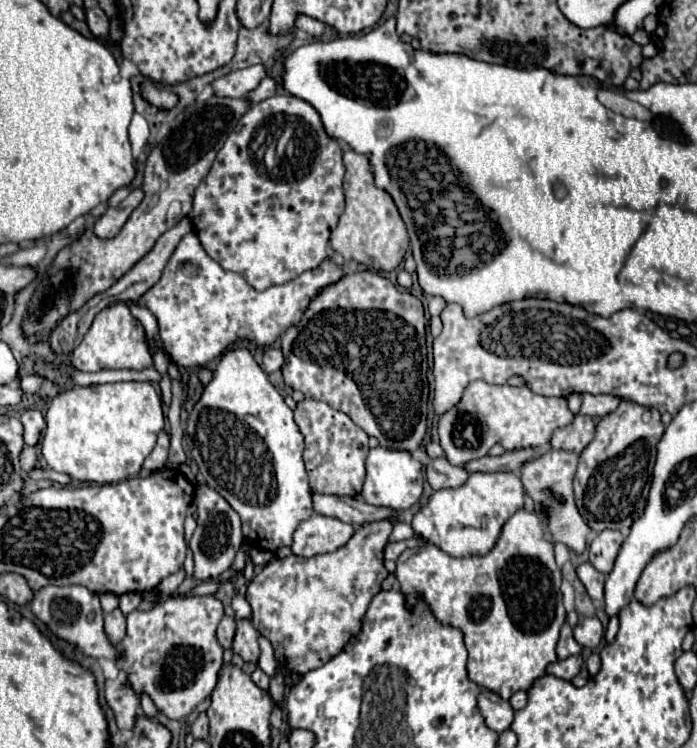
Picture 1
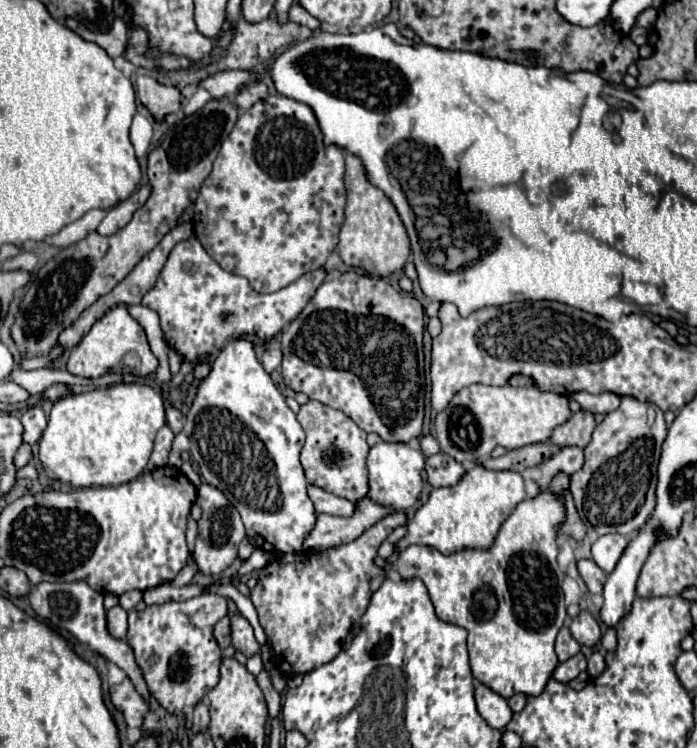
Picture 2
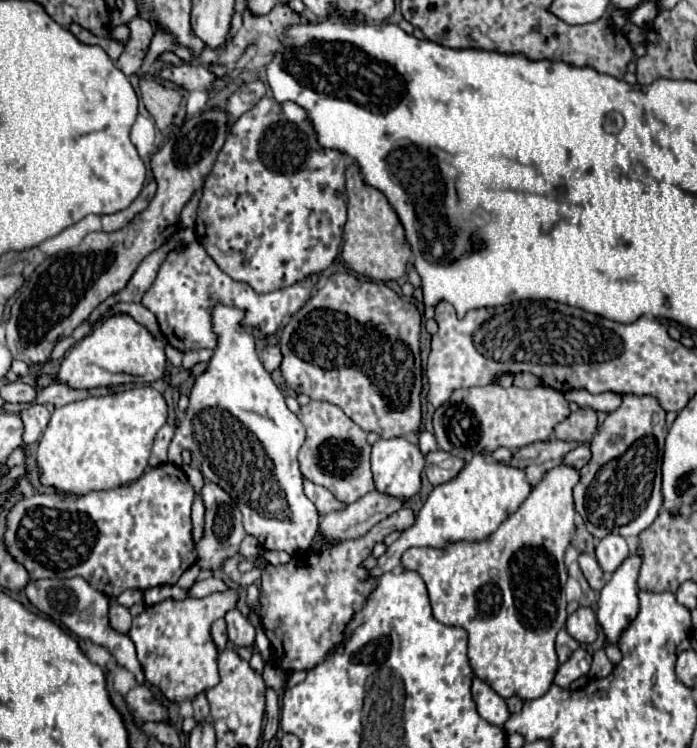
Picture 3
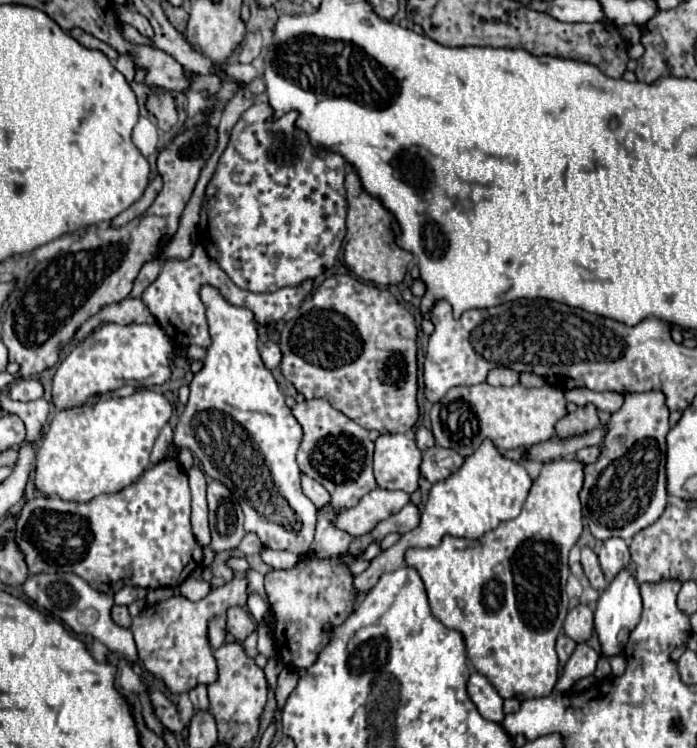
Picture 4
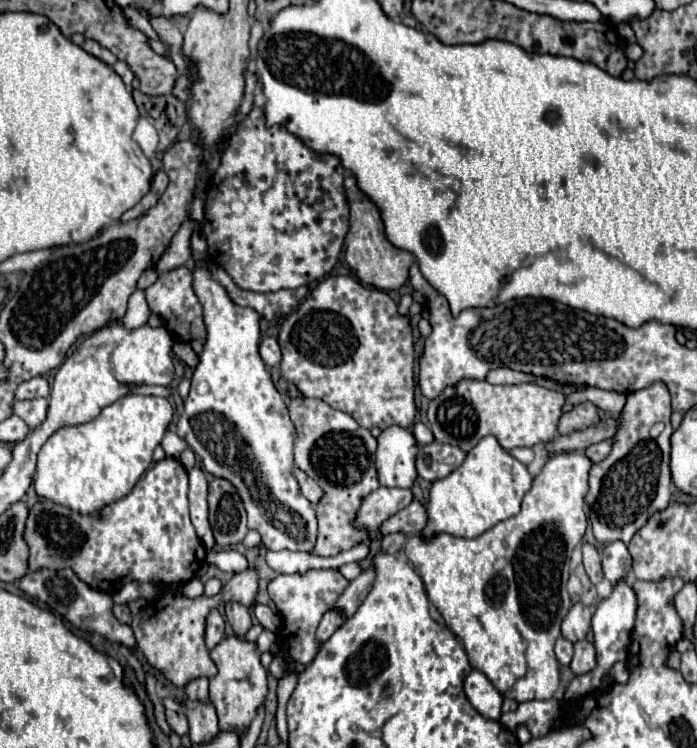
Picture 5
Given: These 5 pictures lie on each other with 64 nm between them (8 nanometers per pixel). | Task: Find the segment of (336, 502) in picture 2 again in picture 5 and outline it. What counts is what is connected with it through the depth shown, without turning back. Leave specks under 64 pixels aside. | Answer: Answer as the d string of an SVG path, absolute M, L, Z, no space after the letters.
M296 470L296 478L298 478L298 484L300 484L302 494L304 494L312 504L318 504L318 502L322 500L322 496L324 496L322 488L320 488L312 478L308 478L302 470Z

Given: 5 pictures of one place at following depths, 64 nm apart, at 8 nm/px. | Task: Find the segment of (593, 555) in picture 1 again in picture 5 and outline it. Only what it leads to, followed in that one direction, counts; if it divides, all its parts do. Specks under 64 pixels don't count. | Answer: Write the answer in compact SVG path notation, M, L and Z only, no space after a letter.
M616 540L616 542L610 542L604 546L602 570L604 570L604 576L612 584L616 584L616 580L620 580L620 578L628 578L628 574L632 570L632 558L630 558L630 552L624 542Z

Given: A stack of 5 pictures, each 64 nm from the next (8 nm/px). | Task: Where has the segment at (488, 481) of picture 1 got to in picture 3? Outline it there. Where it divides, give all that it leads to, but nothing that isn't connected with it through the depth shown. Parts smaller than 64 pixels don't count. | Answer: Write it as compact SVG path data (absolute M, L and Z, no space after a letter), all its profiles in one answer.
M476 454L470 464L450 482L436 486L410 528L402 532L402 536L388 546L386 554L378 558L378 566L372 570L372 576L380 576L400 566L402 554L412 546L432 546L446 548L450 542L480 542L486 540L496 528L526 500L530 494L530 486L526 476L518 468L508 468L502 462L486 462L482 454Z

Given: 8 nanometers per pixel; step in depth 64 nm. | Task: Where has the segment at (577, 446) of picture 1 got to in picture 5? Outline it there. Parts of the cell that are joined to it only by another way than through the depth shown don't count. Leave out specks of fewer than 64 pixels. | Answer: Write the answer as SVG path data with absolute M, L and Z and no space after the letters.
M584 402L574 406L572 412L562 414L558 422L558 434L570 434L576 430L584 430L588 426L594 426L598 422L598 408L592 402Z

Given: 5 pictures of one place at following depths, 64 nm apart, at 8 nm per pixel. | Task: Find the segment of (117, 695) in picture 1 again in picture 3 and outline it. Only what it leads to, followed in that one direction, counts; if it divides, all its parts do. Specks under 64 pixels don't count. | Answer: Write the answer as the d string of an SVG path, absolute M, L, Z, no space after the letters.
M148 686L144 688L130 688L128 694L124 696L130 714L134 716L134 724L142 728L144 722L160 722L166 718L166 710L162 704L154 700L154 694L150 692Z

